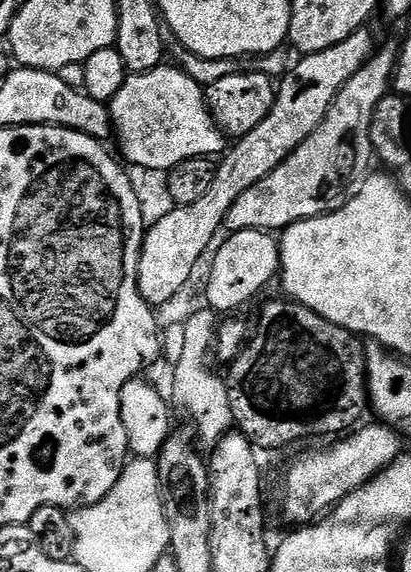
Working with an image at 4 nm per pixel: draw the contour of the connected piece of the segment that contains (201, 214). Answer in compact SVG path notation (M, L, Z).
M366 27L357 29L351 37L344 39L344 43L336 43L336 47L328 47L324 51L305 54L301 58L302 62L299 60L293 69L281 78L276 89L274 106L264 119L264 123L260 123L260 127L248 131L248 135L237 138L229 146L225 156L221 158L223 161L217 162L216 179L212 179L212 188L204 194L204 199L199 199L198 202L191 205L171 208L171 213L164 214L155 225L153 222L147 228L138 264L138 286L140 295L148 304L152 307L168 304L189 283L190 276L193 275L194 268L198 265L198 260L205 255L206 248L208 248L208 253L211 246L215 244L214 236L220 231L223 232L226 216L228 211L232 211L232 205L236 203L236 199L240 199L240 195L244 195L244 191L248 191L248 187L256 187L256 183L260 183L260 179L264 179L269 173L276 171L276 167L280 167L280 163L284 163L284 159L288 159L288 155L292 155L296 151L296 147L300 147L300 143L304 143L304 139L308 139L312 135L312 131L316 131L316 127L324 120L326 112L332 107L334 96L340 91L340 87L344 87L344 83L348 83L348 79L352 79L352 75L356 75L356 71L360 71L360 67L364 67L367 59L374 54L376 42L368 30L369 28Z

